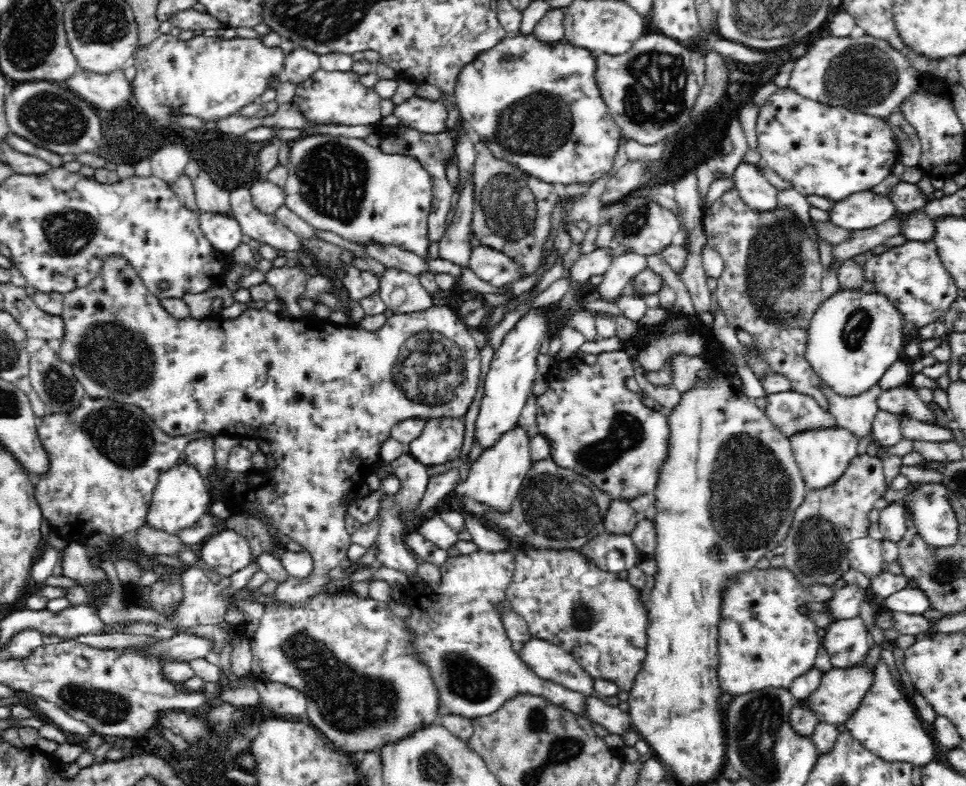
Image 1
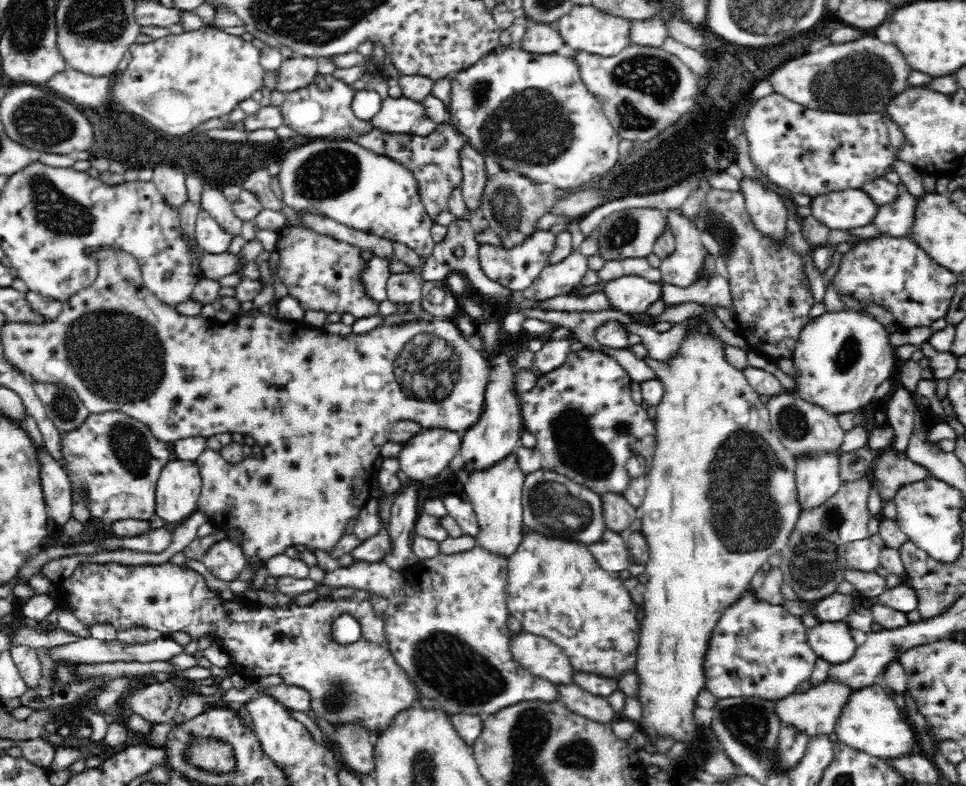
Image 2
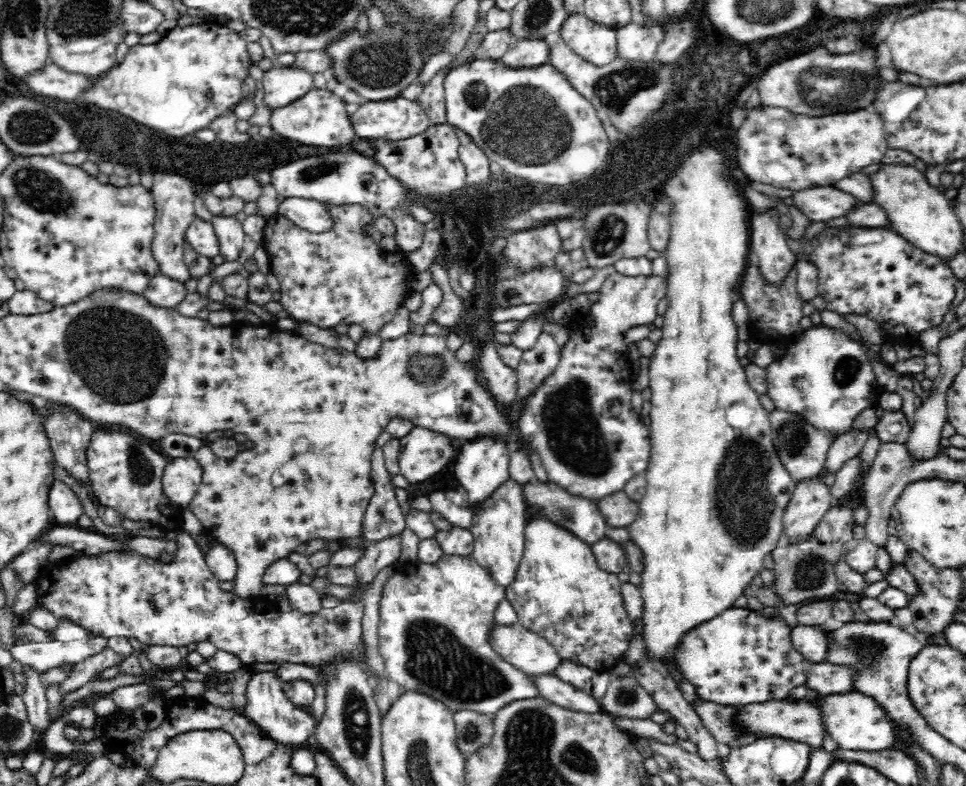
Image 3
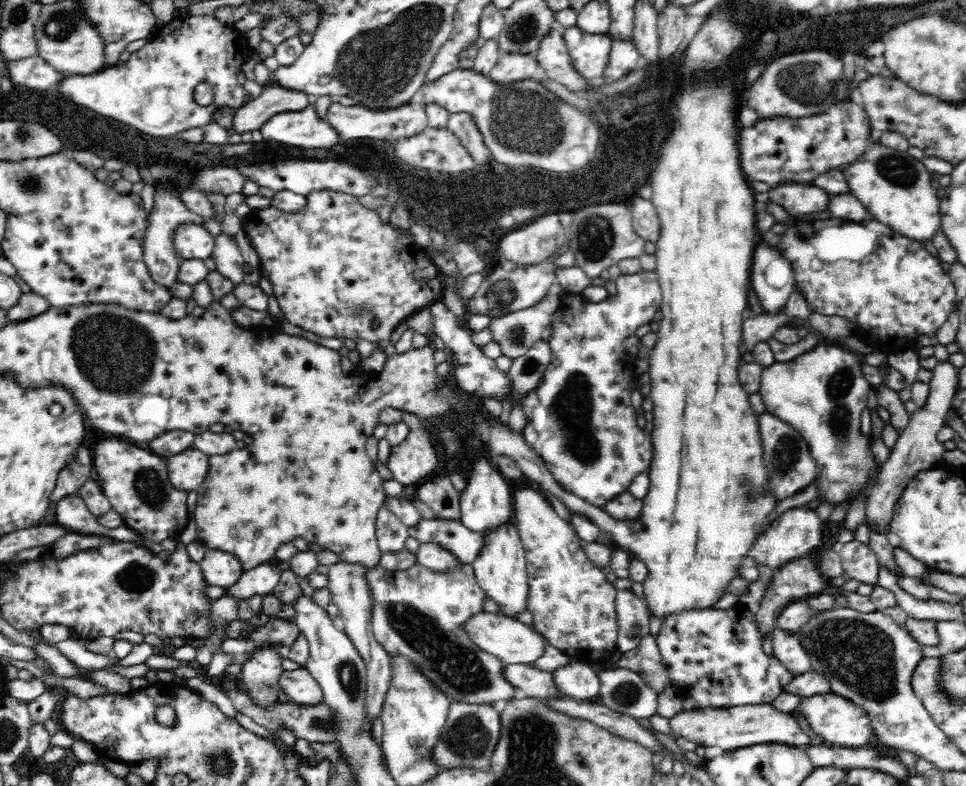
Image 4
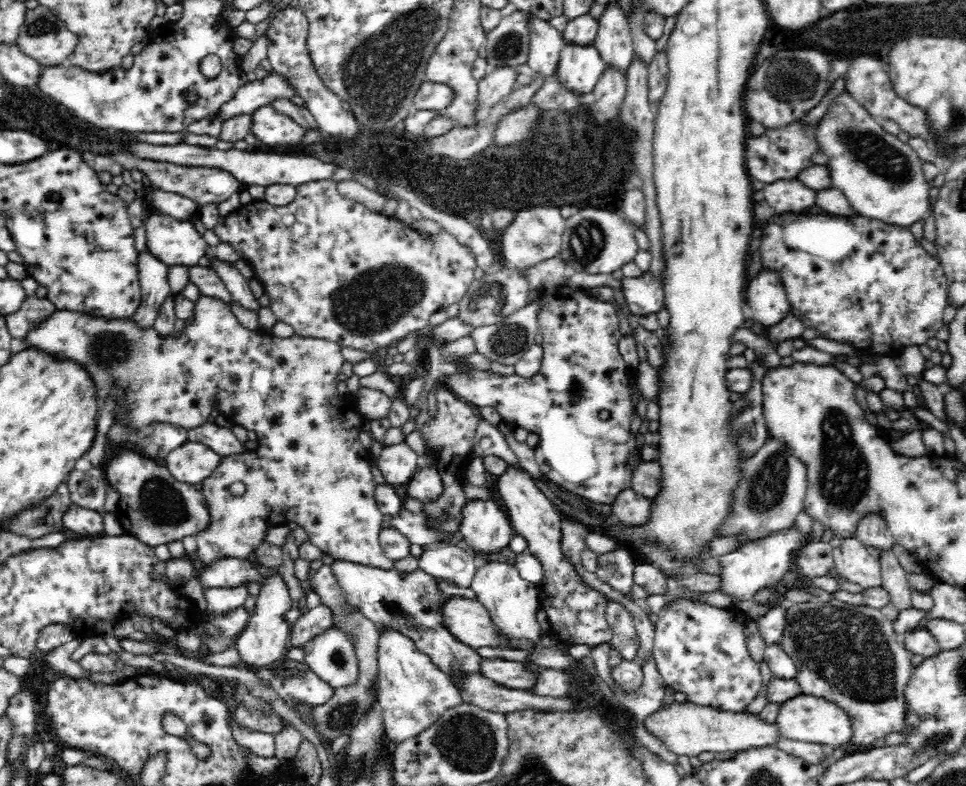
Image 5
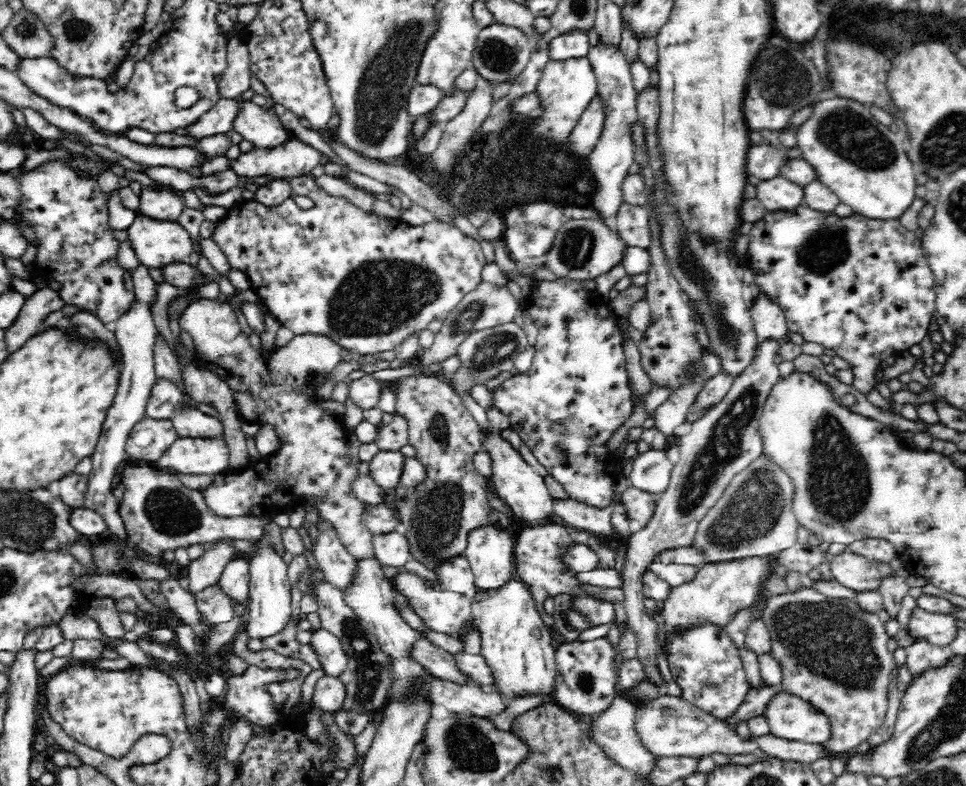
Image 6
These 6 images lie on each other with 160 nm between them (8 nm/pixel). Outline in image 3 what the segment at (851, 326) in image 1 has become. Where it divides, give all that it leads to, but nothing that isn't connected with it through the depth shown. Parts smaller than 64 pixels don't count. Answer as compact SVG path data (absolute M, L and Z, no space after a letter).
M823 324L811 326L786 343L786 354L779 361L765 367L765 393L770 396L776 409L799 414L813 429L824 433L833 442L838 436L848 434L856 416L866 408L876 406L876 398L882 393L868 354L870 352L862 347L862 343L850 337L842 328L830 328Z

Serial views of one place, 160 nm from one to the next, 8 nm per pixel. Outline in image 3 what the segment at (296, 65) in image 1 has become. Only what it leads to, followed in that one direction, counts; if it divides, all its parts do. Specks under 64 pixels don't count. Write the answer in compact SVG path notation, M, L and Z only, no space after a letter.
M272 66L262 76L262 104L268 110L282 108L308 95L314 87L313 76L307 70Z

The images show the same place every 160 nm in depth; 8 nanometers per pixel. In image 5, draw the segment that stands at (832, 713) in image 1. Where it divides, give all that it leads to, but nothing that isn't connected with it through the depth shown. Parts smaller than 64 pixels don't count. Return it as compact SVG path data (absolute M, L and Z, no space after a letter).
M689 701L664 704L656 712L644 717L642 726L662 742L668 752L680 756L698 756L702 752L738 752L748 749L759 749L775 744L780 736L776 724L766 724L748 711L729 713L702 706Z

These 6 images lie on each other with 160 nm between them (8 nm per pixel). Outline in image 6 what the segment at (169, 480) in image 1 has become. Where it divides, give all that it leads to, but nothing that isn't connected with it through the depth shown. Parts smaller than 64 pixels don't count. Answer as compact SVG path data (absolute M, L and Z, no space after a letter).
M222 435L200 438L178 437L151 465L156 469L176 469L184 474L215 476L226 472L228 461L228 443Z

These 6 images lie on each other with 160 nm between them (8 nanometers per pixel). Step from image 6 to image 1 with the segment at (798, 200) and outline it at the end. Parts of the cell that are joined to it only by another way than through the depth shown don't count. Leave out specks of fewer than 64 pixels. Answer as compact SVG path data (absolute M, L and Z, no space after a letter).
M860 191L842 200L832 201L828 216L832 224L853 231L882 224L895 212L886 195Z

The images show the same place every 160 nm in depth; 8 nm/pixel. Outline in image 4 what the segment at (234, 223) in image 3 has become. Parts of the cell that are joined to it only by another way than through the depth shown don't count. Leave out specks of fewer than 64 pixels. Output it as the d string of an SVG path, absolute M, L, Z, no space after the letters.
M224 233L215 236L215 247L211 257L216 264L216 271L230 279L235 287L244 282L245 262L234 237Z

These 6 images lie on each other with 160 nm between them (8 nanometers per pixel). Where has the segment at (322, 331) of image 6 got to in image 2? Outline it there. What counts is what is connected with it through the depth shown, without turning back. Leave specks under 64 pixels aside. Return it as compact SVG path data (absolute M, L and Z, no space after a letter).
M283 225L277 231L276 251L278 251L277 272L286 286L286 294L294 298L302 312L327 312L328 314L352 314L358 318L372 318L380 315L380 302L375 300L364 285L364 270L368 260L362 258L362 247L355 243L344 242L341 239L332 239L329 236L318 234L313 230Z

